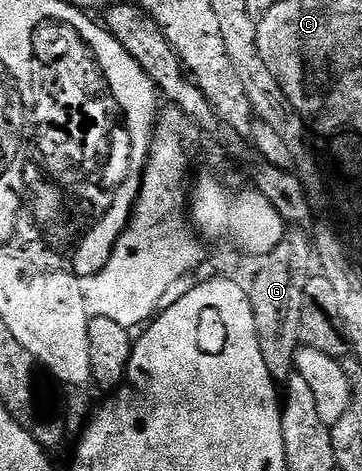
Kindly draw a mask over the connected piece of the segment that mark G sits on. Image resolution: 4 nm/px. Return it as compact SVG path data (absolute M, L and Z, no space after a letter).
M303 229L284 230L281 245L273 253L262 256L255 276L249 282L253 321L257 325L257 345L261 345L261 357L265 357L265 369L271 378L286 380L295 371L295 354L301 346L299 326L301 325L302 297L311 263L313 267L313 239Z

